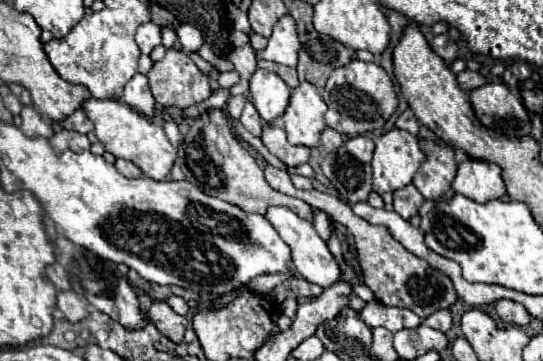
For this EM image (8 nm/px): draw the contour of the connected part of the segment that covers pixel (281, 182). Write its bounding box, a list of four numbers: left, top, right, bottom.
[263,164,457,318]

